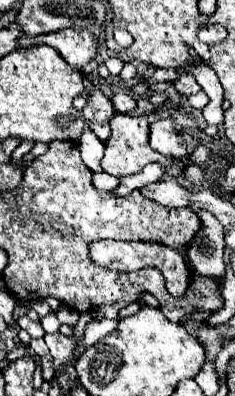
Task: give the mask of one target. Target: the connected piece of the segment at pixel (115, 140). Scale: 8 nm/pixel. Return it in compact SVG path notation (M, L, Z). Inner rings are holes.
M115 114L111 118L111 136L105 142L105 156L101 160L103 170L109 174L117 174L117 176L129 176L129 174L141 172L143 166L149 162L163 162L163 166L167 168L166 174L171 177L178 177L182 173L182 170L177 168L177 164L168 163L167 157L157 154L149 146L149 120L145 116Z

